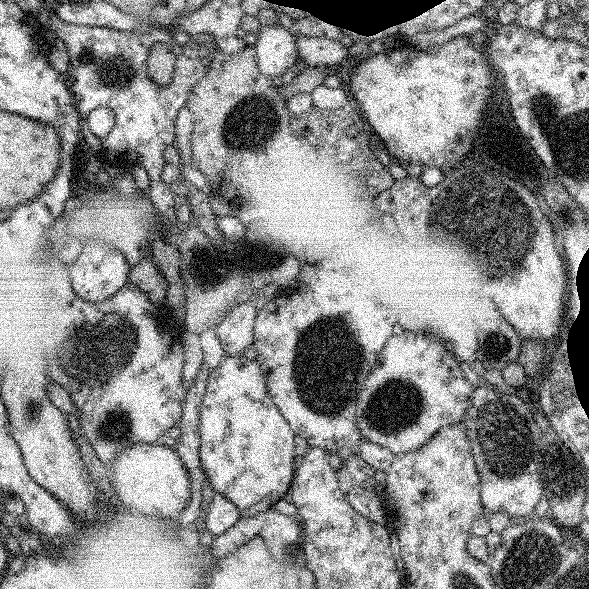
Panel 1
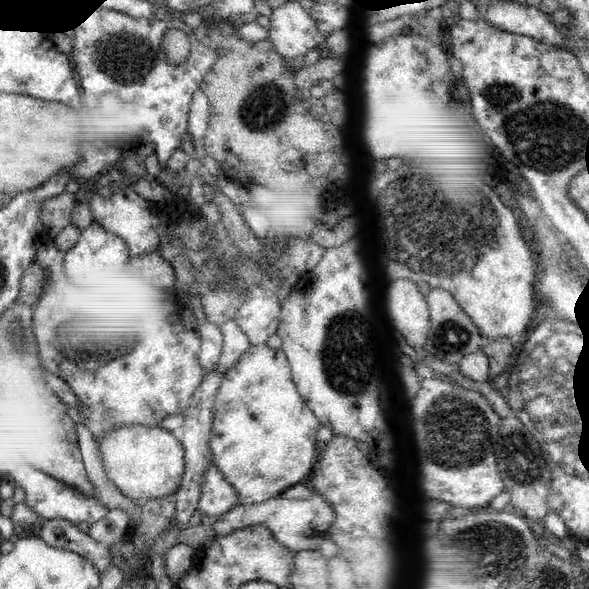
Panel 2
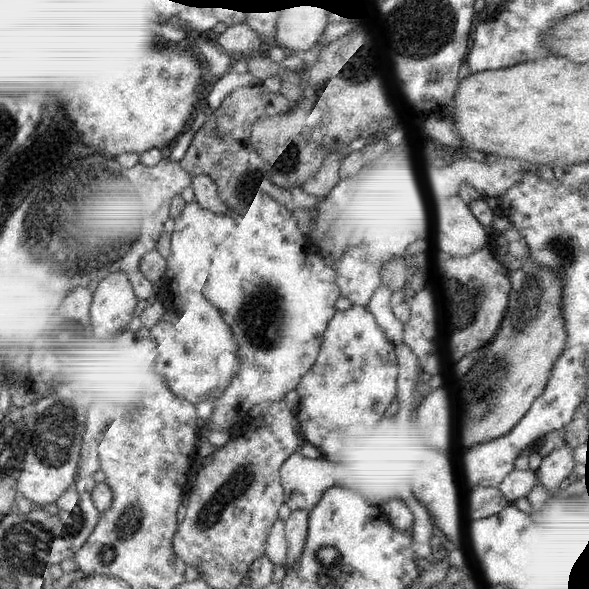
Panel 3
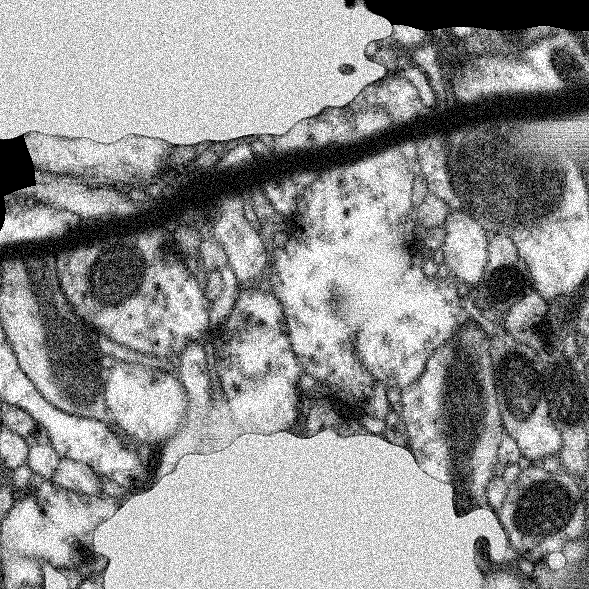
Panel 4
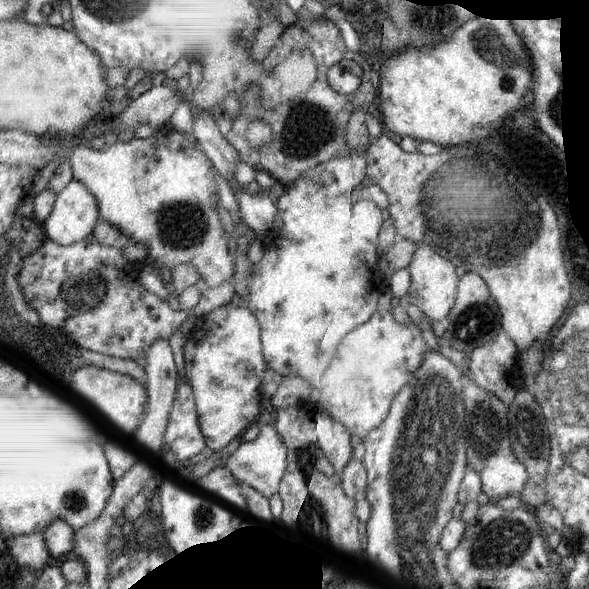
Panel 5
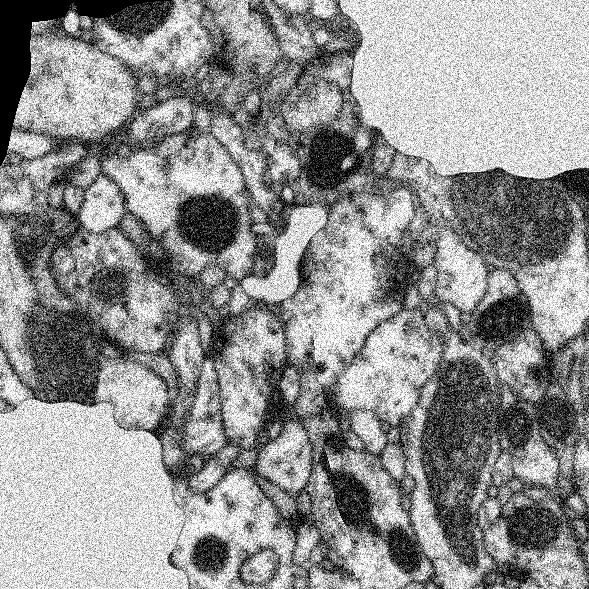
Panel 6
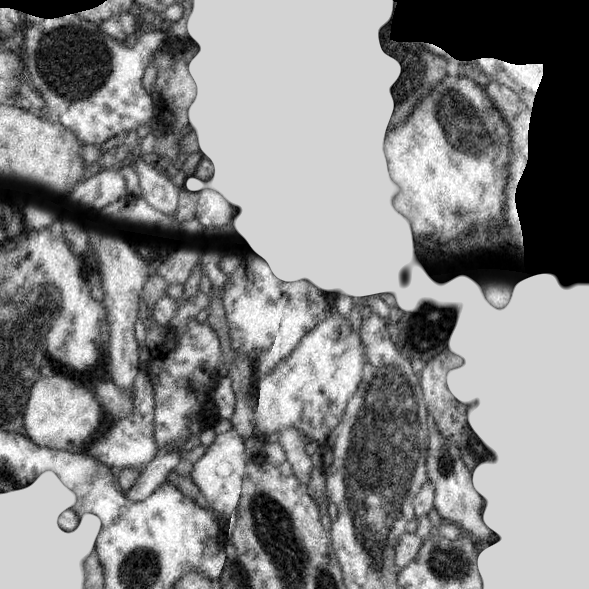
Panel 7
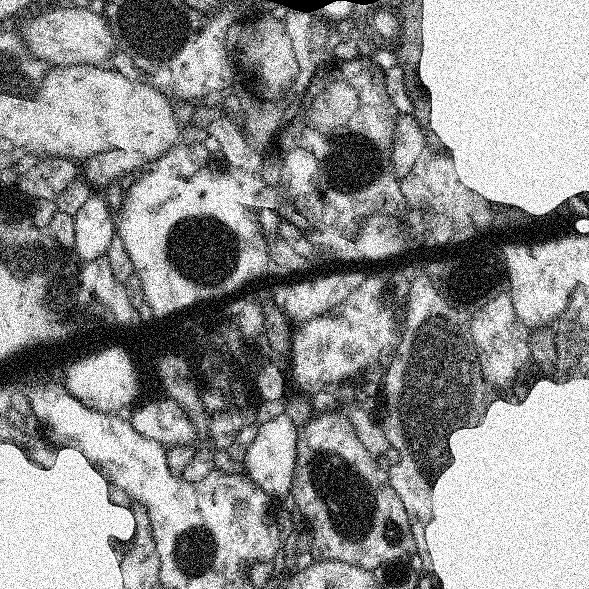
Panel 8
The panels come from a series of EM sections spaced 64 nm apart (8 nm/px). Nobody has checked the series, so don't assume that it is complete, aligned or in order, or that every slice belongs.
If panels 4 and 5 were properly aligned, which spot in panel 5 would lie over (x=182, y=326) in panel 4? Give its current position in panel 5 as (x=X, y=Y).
(x=150, y=336)

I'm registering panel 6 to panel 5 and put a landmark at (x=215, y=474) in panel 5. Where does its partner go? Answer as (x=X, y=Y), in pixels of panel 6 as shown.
(x=239, y=474)

